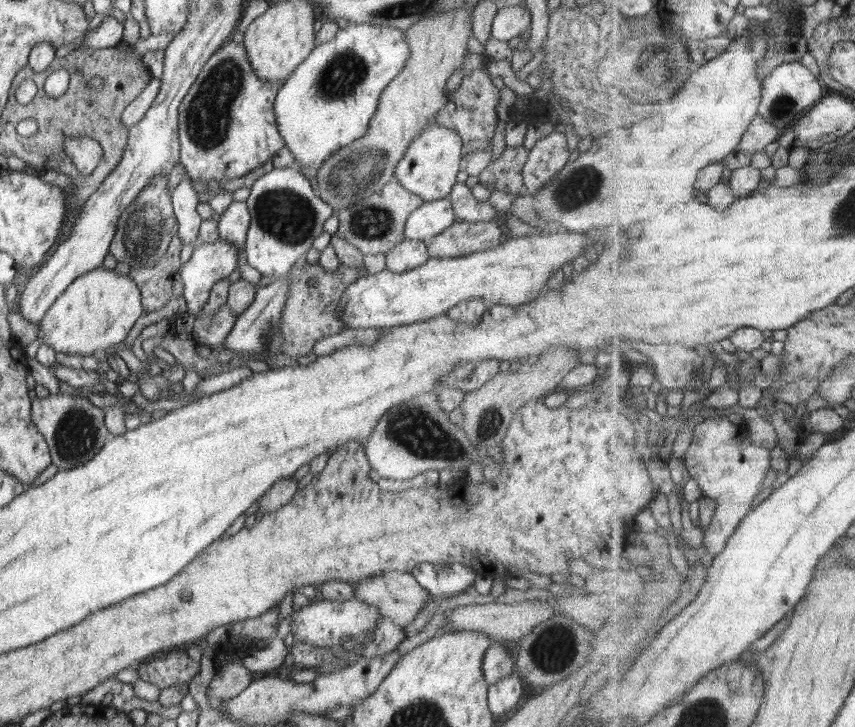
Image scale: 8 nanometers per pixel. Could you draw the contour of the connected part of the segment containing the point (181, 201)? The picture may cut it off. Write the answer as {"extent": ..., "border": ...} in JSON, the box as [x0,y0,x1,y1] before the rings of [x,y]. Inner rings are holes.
{"extent":[171,172,202,244],"border":[[[186,172],[175,190],[171,193],[173,211],[178,221],[178,233],[183,244],[200,244],[199,228],[202,217],[198,214],[198,186]]]}

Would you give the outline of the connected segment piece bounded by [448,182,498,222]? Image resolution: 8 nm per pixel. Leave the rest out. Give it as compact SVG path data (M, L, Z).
M456 182L448 197L452 201L456 218L463 221L488 222L498 216L498 210L489 201L477 199L466 183Z

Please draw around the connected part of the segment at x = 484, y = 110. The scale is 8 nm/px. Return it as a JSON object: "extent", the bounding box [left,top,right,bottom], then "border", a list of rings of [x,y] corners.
{"extent":[434,68,500,156],"border":[[[483,68],[471,70],[463,76],[460,87],[454,92],[448,92],[447,104],[437,112],[434,120],[446,128],[455,130],[463,140],[463,156],[474,150],[492,145],[492,137],[497,125],[496,106],[500,102],[500,90],[494,87],[492,78]]]}

